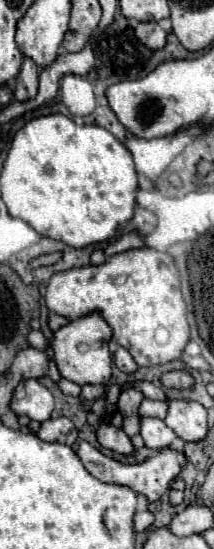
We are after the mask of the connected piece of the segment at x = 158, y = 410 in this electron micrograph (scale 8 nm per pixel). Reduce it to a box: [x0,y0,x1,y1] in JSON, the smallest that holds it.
[139,400,167,418]

